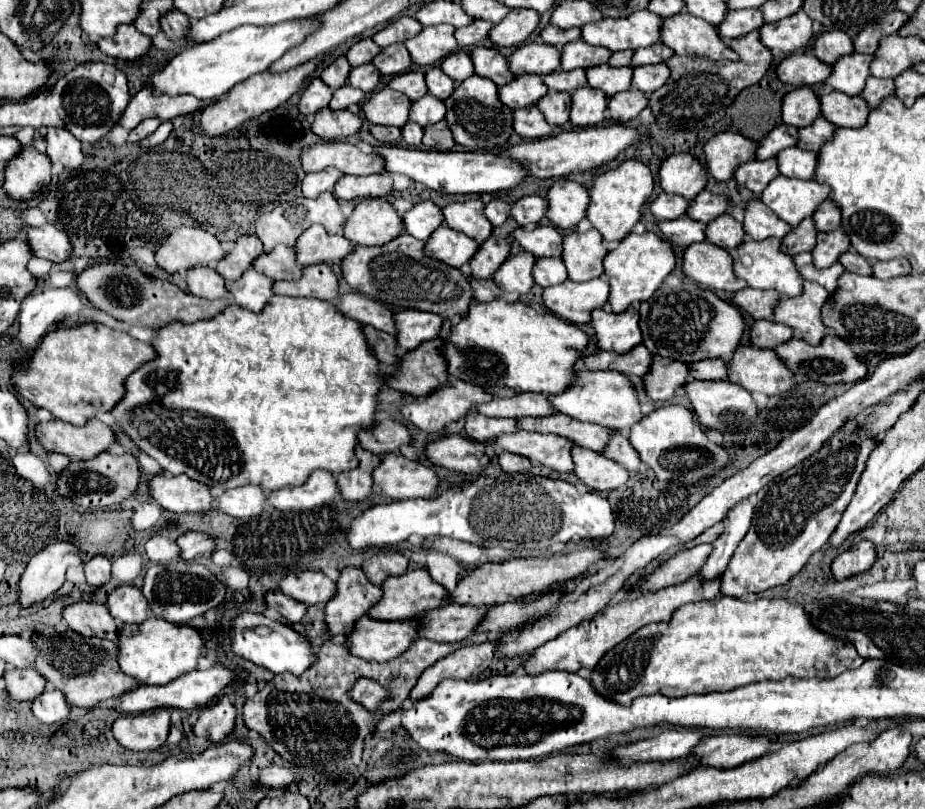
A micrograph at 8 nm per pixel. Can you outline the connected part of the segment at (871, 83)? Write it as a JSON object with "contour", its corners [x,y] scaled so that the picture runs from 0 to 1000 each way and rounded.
{"contour":[[[938,95],[936,98],[936,108],[932,112],[932,122],[945,135],[949,132],[949,127],[958,120],[966,115],[966,103],[964,98],[947,98],[947,95]]]}

